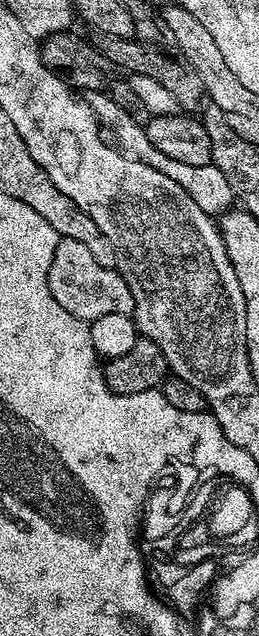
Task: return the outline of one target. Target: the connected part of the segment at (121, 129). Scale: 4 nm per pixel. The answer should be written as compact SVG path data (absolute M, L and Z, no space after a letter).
M89 91L86 95L86 102L88 108L95 115L96 122L107 132L111 142L119 150L126 155L131 155L133 159L150 165L150 169L158 169L158 173L166 173L166 177L170 177L170 181L174 181L174 185L182 185L182 189L186 189L186 193L190 193L190 197L194 197L198 209L202 209L207 215L219 217L233 206L234 196L230 189L230 181L226 181L226 177L222 177L222 169L218 169L212 163L185 165L184 162L174 161L174 157L166 157L166 153L154 149L154 145L150 145L150 137L145 124L134 121L134 117L130 117L130 113L126 113L126 109L122 109L122 105L118 105L118 101L114 101L111 94L104 91Z

